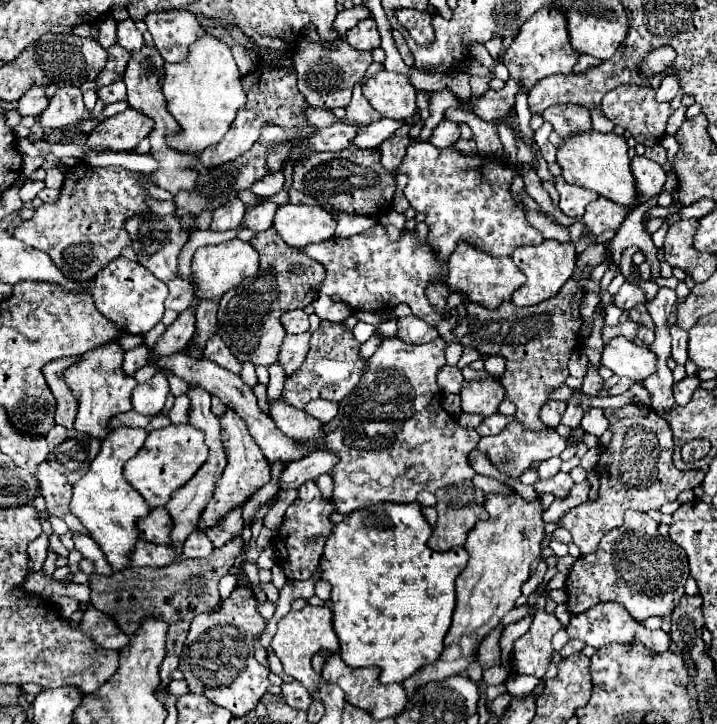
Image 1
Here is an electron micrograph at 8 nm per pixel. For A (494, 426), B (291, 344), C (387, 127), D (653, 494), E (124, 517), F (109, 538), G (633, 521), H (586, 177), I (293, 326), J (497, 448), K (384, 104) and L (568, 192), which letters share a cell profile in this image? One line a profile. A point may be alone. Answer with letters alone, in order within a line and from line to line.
A
B
C
D
E F
G
H
I
J
K
L

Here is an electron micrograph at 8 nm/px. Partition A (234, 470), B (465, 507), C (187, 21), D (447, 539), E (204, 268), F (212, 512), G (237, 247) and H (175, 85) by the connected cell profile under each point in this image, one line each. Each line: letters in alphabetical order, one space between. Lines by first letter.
A F
B D
C
E G
H

